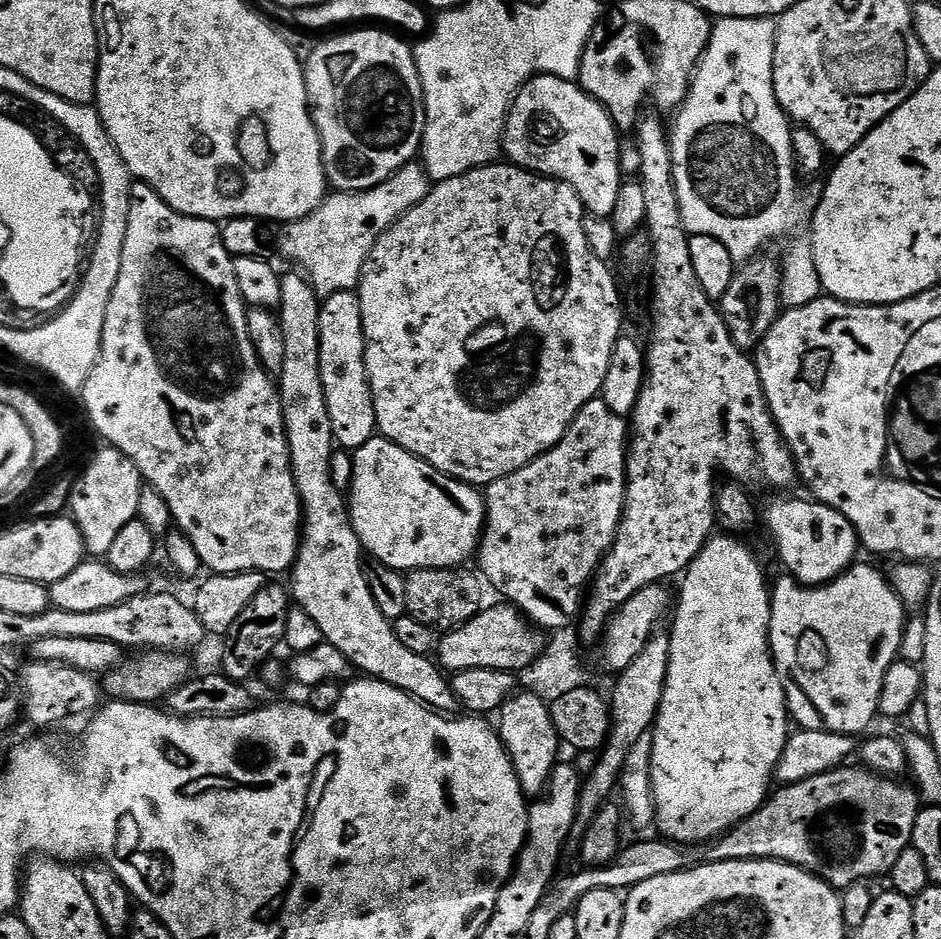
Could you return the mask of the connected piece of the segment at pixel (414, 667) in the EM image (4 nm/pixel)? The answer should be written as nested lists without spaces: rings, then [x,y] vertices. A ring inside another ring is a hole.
[[[292,270],[289,276],[281,275],[278,319],[284,335],[285,361],[278,370],[278,391],[280,405],[284,411],[284,432],[288,436],[290,446],[292,473],[300,495],[302,513],[300,549],[296,551],[296,563],[290,569],[290,577],[292,576],[290,596],[295,607],[306,610],[306,614],[310,614],[310,618],[318,622],[318,630],[322,630],[325,641],[342,650],[344,657],[352,663],[353,669],[360,671],[361,668],[364,671],[361,673],[365,677],[386,682],[441,714],[452,714],[458,708],[458,701],[449,677],[435,659],[419,656],[414,654],[414,650],[410,650],[410,646],[402,646],[401,633],[395,632],[392,629],[395,628],[393,621],[387,620],[382,610],[378,610],[374,594],[370,594],[370,586],[366,586],[362,545],[352,525],[349,501],[345,493],[334,486],[334,479],[331,477],[334,441],[319,366],[321,303],[321,297],[317,296],[311,284],[299,271]]]

